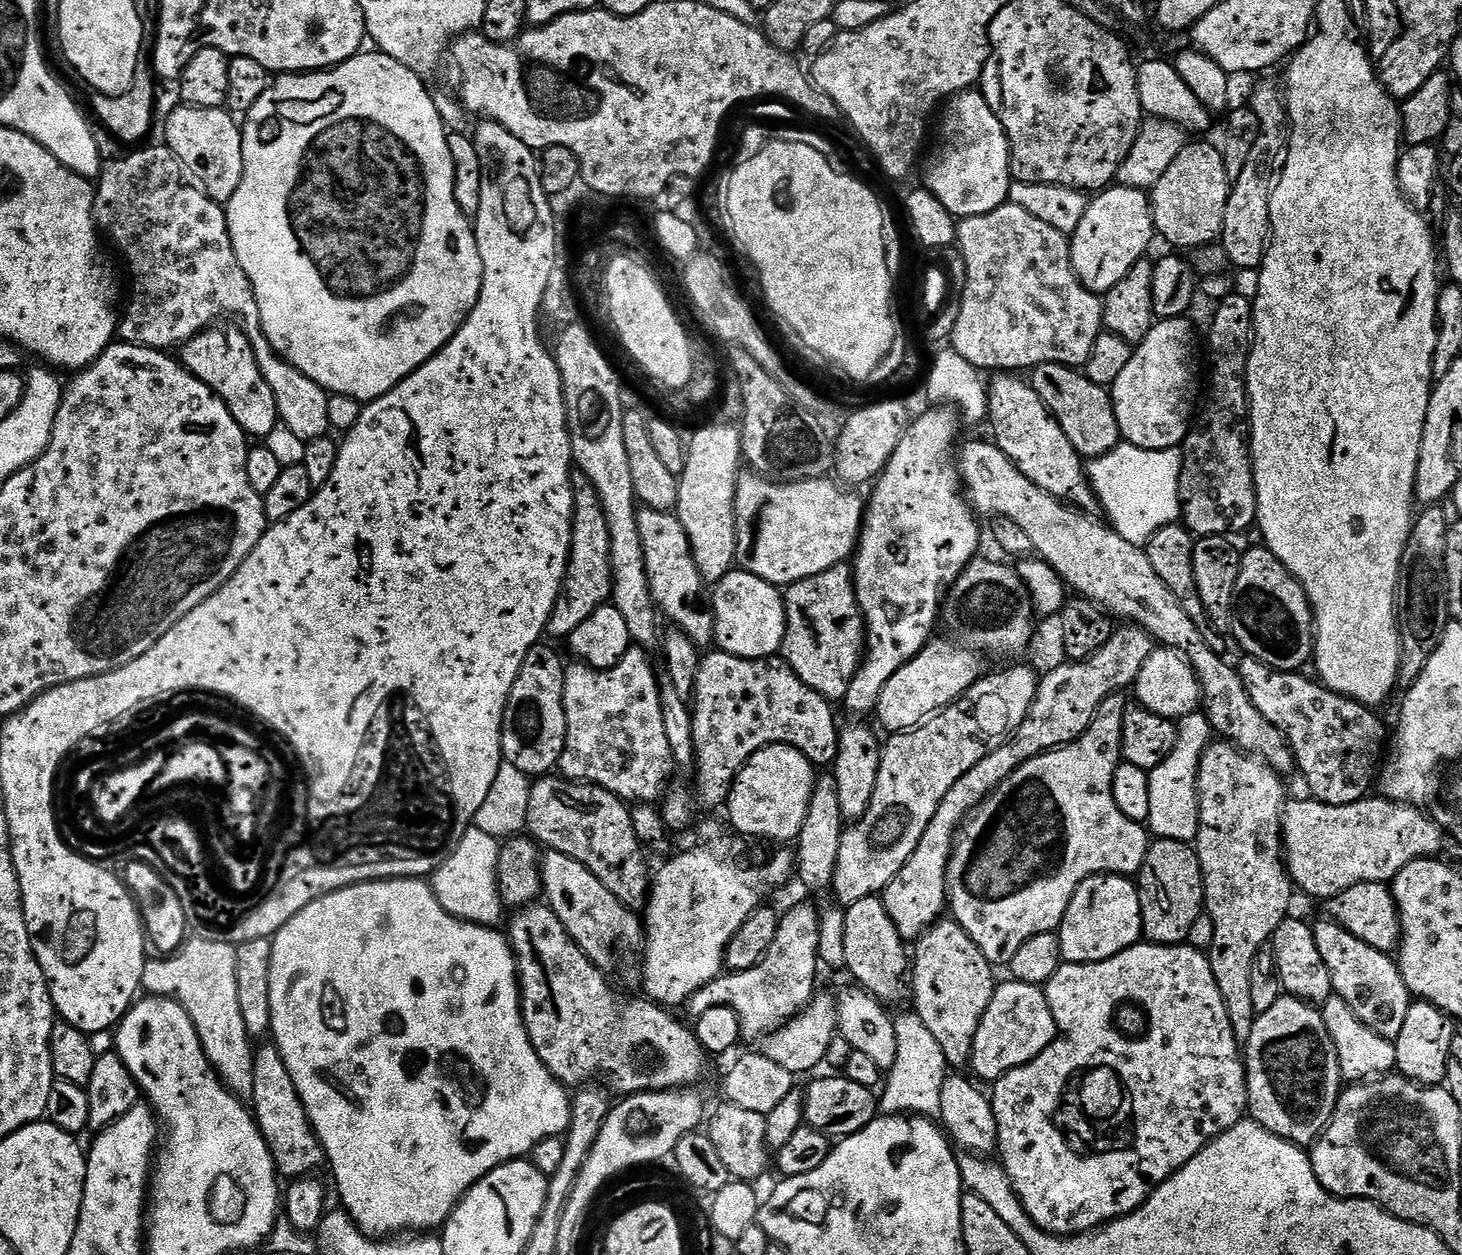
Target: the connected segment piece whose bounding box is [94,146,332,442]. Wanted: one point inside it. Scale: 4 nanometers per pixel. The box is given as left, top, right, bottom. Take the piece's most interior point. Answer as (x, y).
(185, 274)

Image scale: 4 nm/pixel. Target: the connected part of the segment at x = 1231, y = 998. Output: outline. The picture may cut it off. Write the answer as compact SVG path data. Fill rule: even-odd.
M1213 742L1209 744L1208 749L1204 751L1203 758L1200 760L1200 776L1196 779L1196 790L1200 793L1200 829L1196 835L1194 847L1200 859L1200 869L1204 875L1206 912L1207 915L1212 917L1216 927L1214 942L1210 949L1210 959L1214 976L1218 982L1218 988L1222 990L1222 996L1228 1006L1232 1028L1235 1029L1237 1041L1240 1042L1248 1041L1252 1023L1256 1021L1258 1015L1254 1010L1254 998L1252 997L1252 967L1254 966L1254 958L1260 953L1262 945L1271 941L1272 935L1278 930L1280 923L1289 919L1290 912L1288 912L1288 907L1292 904L1292 892L1294 893L1292 878L1288 875L1288 869L1285 861L1282 859L1282 817L1284 815L1286 795L1284 796L1284 784L1280 780L1283 780L1281 773L1271 768L1262 757L1256 756L1252 752L1245 752L1243 748L1231 742Z

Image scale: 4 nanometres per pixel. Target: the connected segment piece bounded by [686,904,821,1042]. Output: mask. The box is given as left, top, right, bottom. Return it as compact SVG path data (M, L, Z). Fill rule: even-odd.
M796 904L780 917L778 934L766 958L745 972L728 972L714 982L702 986L688 1000L686 1011L692 1018L706 1014L714 1006L733 1008L740 1019L740 1035L745 1041L763 1041L770 1032L776 1031L787 1020L803 1012L814 999L816 968L821 967L818 950L820 912L808 904ZM813 991L813 992L812 992Z

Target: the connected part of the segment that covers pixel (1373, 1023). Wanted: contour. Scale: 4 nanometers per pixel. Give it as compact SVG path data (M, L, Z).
M1323 919L1315 921L1314 931L1318 950L1330 970L1333 993L1347 1001L1358 1018L1362 1018L1362 1022L1394 1042L1398 1034L1402 1034L1406 1010L1410 1010L1414 1003L1412 991L1406 986L1406 982L1402 982L1399 963L1389 953L1374 950L1374 946L1360 940L1335 920Z

